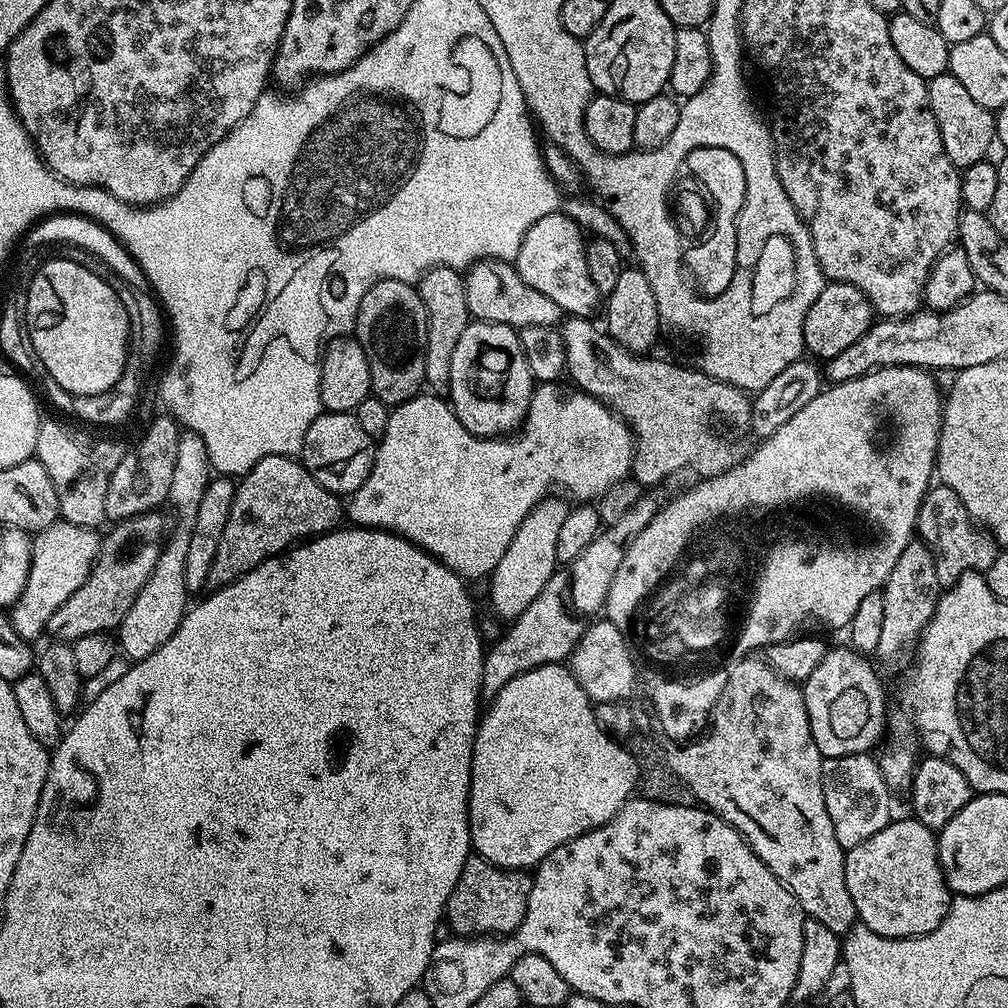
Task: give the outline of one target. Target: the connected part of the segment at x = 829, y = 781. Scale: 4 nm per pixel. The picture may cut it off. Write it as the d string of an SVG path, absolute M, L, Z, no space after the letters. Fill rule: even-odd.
M859 752L827 758L822 766L822 778L826 814L830 814L830 822L834 822L834 838L838 838L846 850L858 846L858 842L866 842L866 838L892 823L894 793L886 786L886 778L875 755Z

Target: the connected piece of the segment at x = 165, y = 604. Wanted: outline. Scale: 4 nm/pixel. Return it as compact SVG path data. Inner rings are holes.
M185 431L178 442L174 479L170 481L170 494L167 498L167 503L172 504L180 521L177 524L175 521L168 539L164 541L164 549L160 552L150 578L146 578L146 586L142 586L138 598L134 598L134 606L126 610L126 618L122 618L118 629L119 651L129 661L135 662L154 654L154 650L158 650L162 642L169 640L180 629L184 613L190 607L190 593L186 586L186 549L190 546L190 534L194 518L198 514L198 502L202 502L202 494L209 479L210 465L206 446L200 436Z

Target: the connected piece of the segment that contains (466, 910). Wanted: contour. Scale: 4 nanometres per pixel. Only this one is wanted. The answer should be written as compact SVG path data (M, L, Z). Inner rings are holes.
M470 854L462 866L462 874L448 896L446 924L460 938L481 934L511 934L526 918L526 906L530 902L533 877L518 868L499 868L482 857Z

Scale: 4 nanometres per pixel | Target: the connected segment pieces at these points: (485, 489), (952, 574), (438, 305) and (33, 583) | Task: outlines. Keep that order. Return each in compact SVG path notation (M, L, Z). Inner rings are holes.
M540 382L535 385L530 398L526 423L522 430L517 431L511 438L485 438L470 434L470 430L466 430L466 426L458 422L458 418L452 412L451 403L436 394L421 394L395 405L391 409L392 417L386 426L386 434L379 437L375 445L375 460L369 476L347 501L347 519L361 528L381 528L384 532L395 532L397 536L406 538L411 544L419 546L422 551L430 553L435 560L442 561L449 570L458 573L465 581L473 582L472 580L478 579L479 576L491 577L498 562L502 562L502 554L506 554L510 542L514 542L514 534L518 534L518 526L522 526L522 520L526 518L526 514L530 514L534 506L538 506L543 500L549 499L551 492L548 491L551 488L557 488L560 491L557 493L567 494L576 502L596 502L606 494L606 490L610 490L618 482L629 479L633 471L636 449L632 429L615 415L608 405L597 400L595 396L589 396L588 393L572 386L563 388L562 385L563 383L560 382Z
M937 483L929 487L916 519L916 527L919 539L932 551L941 586L955 584L956 580L967 572L987 573L988 568L994 566L998 551L996 539L969 516L958 494L954 494L954 490L950 490L945 484Z
M431 268L418 281L418 291L426 306L428 315L428 333L426 334L426 374L427 387L433 393L444 394L450 382L450 358L454 358L454 346L458 346L458 338L462 338L462 330L470 323L466 306L466 286L463 275L457 269Z
M63 519L51 524L49 528L43 528L41 532L35 533L32 542L30 576L26 578L26 588L22 590L18 602L10 609L12 628L23 640L36 642L40 635L43 637L54 610L58 610L58 606L62 606L62 602L66 602L66 598L70 598L70 594L74 594L74 590L78 590L78 586L82 586L82 582L86 582L86 578L100 554L101 537L95 536L96 534L93 529L83 528Z

